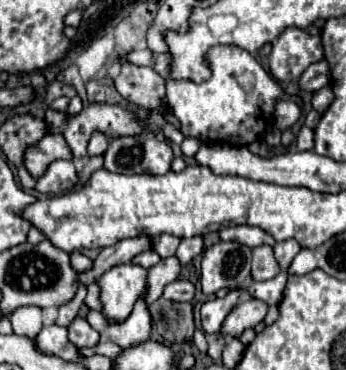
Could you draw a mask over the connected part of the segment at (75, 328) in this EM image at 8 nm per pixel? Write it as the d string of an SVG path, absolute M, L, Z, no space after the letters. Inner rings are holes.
M75 318L69 324L69 340L77 346L77 348L93 348L99 342L99 332L95 328L89 326L87 320L83 318Z

